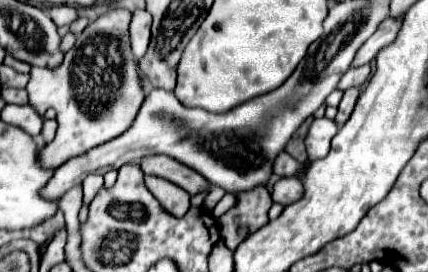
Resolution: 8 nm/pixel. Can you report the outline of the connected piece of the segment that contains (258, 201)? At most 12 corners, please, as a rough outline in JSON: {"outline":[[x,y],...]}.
{"outline":[[265,186],[239,192],[219,218],[221,238],[235,250],[269,222]]}

